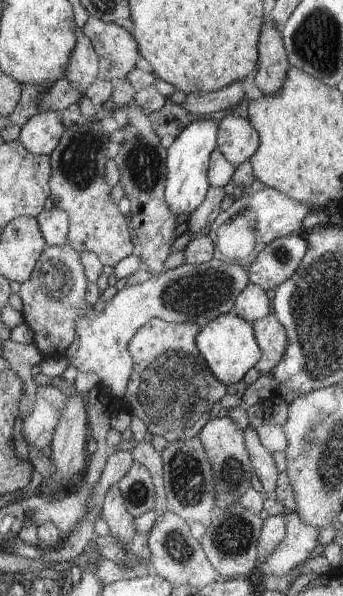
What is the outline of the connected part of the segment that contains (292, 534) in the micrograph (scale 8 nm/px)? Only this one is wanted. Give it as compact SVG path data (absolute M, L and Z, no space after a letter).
M296 510L290 514L286 523L286 539L276 547L274 555L258 565L260 572L255 570L255 575L282 577L309 559L317 547L320 529L304 524Z

